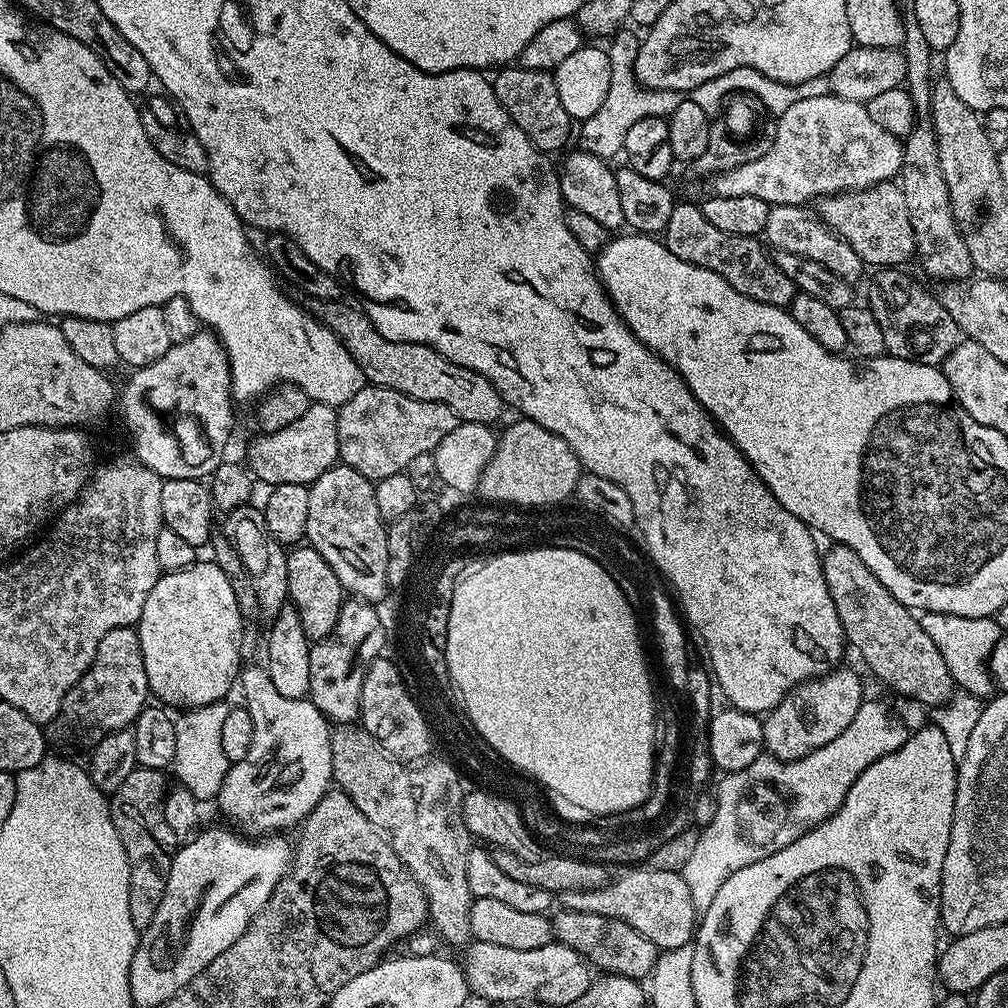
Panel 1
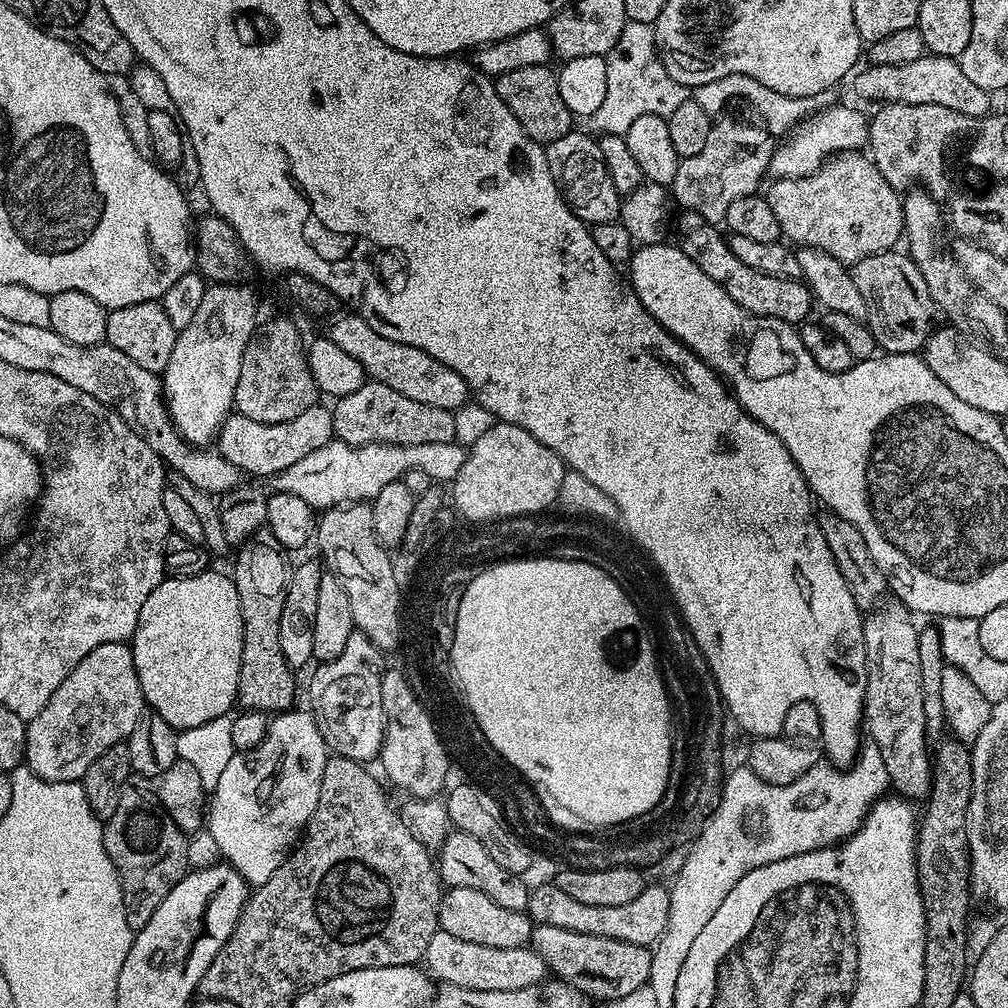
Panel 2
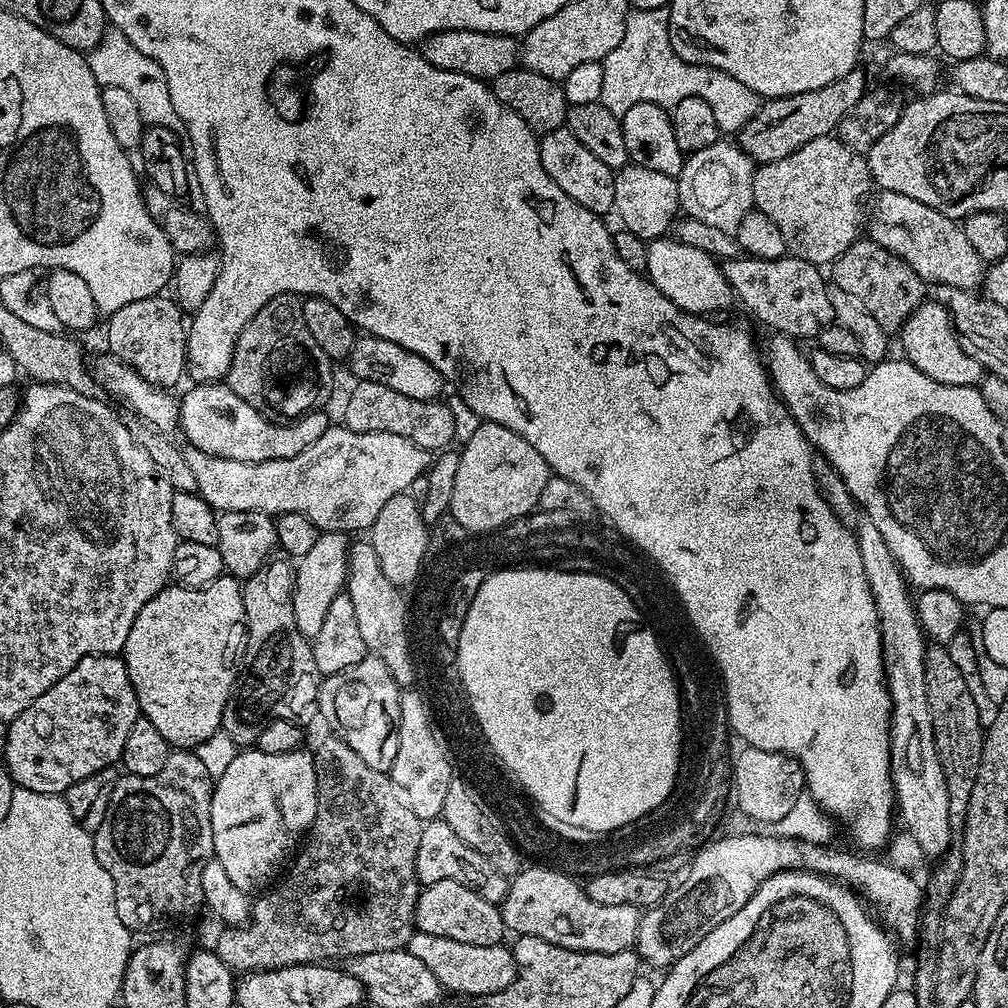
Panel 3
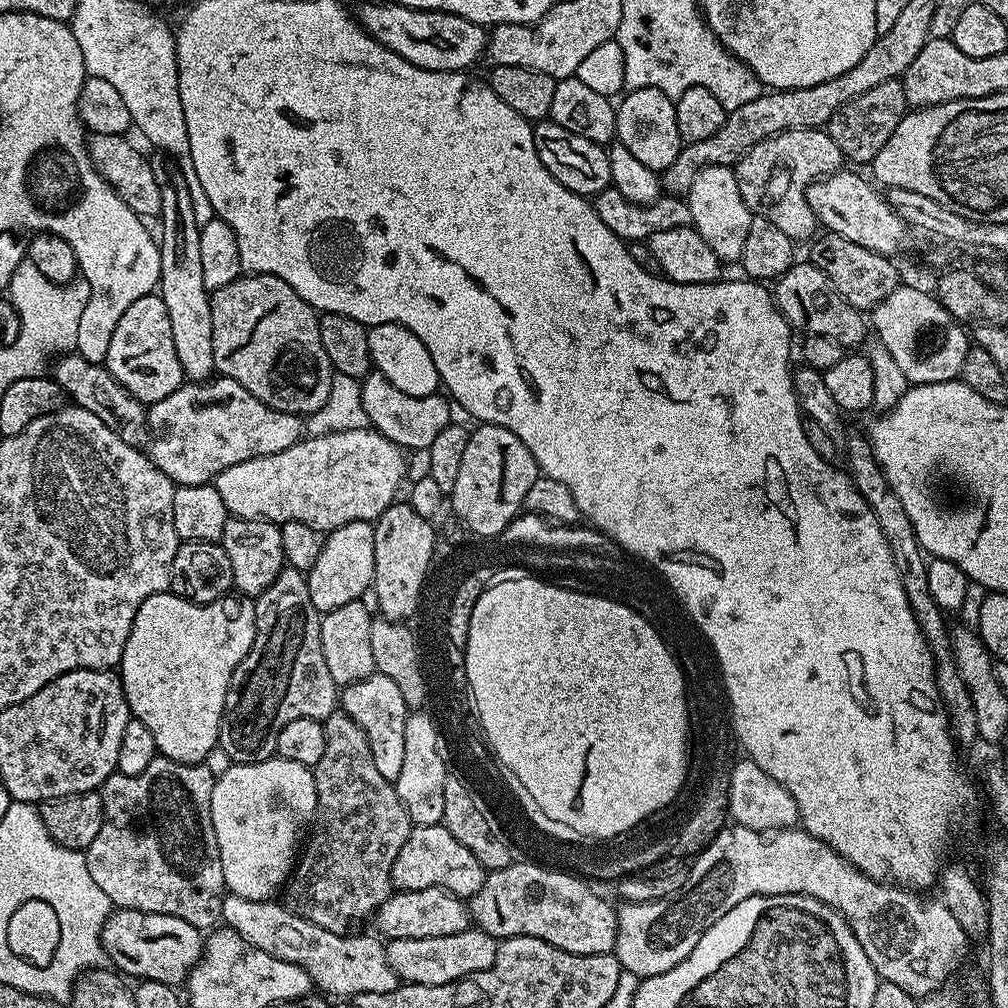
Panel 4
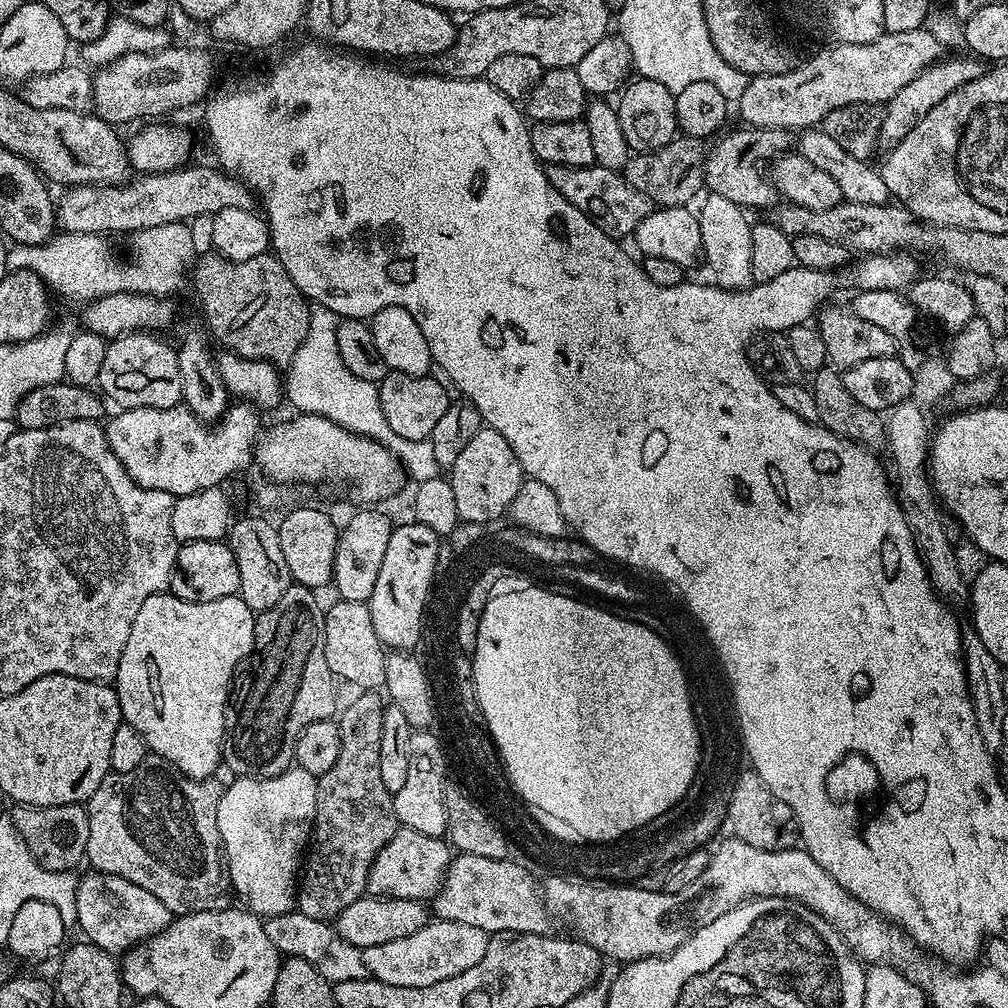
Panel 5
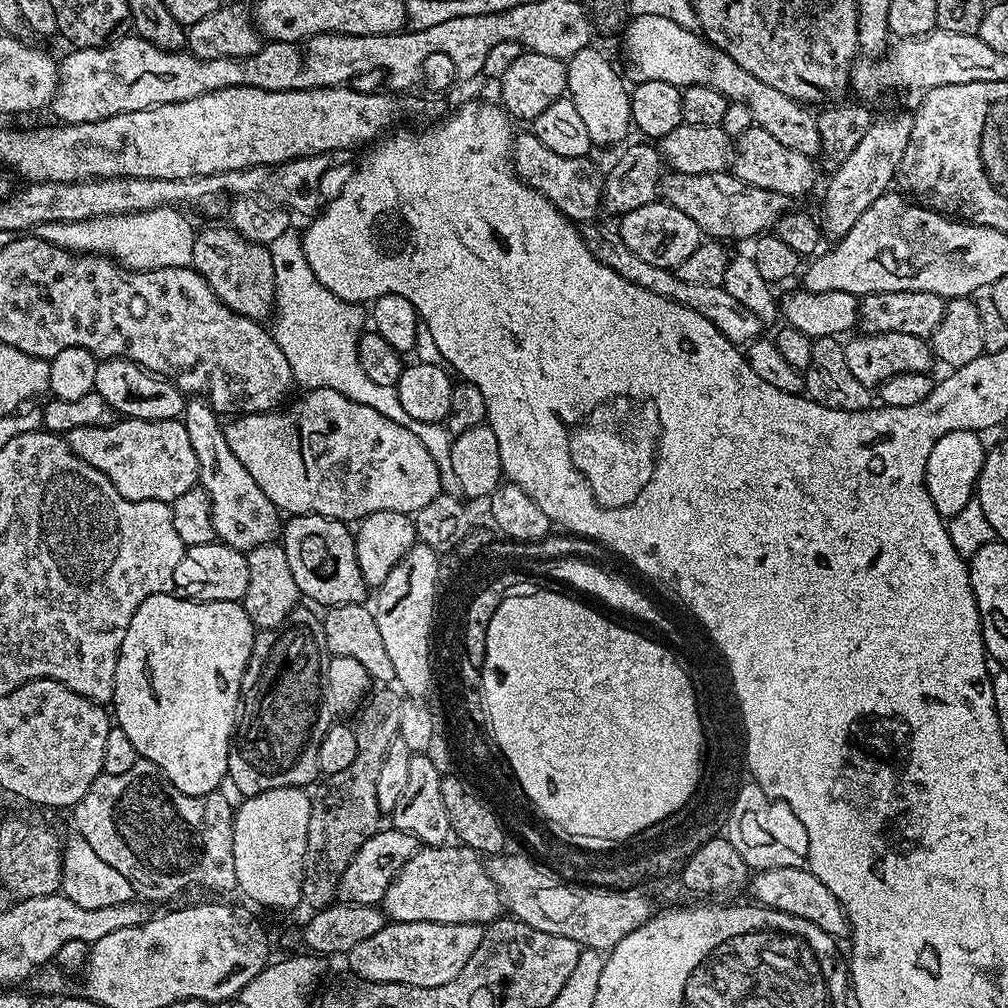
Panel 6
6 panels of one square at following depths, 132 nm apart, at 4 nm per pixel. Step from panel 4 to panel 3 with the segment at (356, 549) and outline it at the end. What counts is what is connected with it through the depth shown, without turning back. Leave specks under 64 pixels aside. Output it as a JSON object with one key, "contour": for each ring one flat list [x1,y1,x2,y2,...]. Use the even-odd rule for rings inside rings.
{"contour":[[321,532,318,542,304,556,299,557,295,565,296,581,294,582,294,622,303,636,313,637,318,634,330,602,345,591,348,582,348,545,349,537,342,532]]}

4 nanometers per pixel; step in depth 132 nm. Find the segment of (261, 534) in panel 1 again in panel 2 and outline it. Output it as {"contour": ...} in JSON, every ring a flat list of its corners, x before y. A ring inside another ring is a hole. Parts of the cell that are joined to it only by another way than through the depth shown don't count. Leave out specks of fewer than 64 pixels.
{"contour":[[260,539,245,540,239,545,236,569,230,572,236,583,244,619,244,649,236,694,241,709,275,714,289,711,296,700,297,673,284,663,282,650,278,646,278,630,282,622,282,606,286,602,290,564,284,561,285,553,275,543]]}

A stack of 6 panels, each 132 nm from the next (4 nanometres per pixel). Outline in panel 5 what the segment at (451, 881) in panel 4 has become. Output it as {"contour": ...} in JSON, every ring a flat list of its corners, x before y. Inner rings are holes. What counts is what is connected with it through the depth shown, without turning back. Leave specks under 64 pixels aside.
{"contour":[[397,827,394,838,390,838,386,846,382,846,378,858,374,858,370,866,367,895,406,898,421,902,431,901,444,885,453,855,453,849,444,836,418,834,418,830]]}

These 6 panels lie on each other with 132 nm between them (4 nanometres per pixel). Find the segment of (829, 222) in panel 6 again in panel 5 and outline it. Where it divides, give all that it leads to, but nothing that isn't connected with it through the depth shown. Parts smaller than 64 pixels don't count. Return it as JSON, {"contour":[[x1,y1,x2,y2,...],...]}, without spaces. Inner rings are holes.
{"contour":[[964,54,961,60,948,59,941,58,926,70,922,70,922,74,914,78,914,82,902,86,902,90,898,90,898,94,894,94,894,98,890,98,888,103,883,105,880,144,886,146,885,149,891,150,898,142,902,142,902,138,906,138,906,134,910,134,910,130,914,130,914,126,918,126,918,122,922,122,922,118,926,118,926,114,930,114,930,110,938,106,938,102,942,102,942,98,946,98,946,94,954,94,954,90,966,86,966,82,974,82,974,78,986,71,985,65,971,54]]}

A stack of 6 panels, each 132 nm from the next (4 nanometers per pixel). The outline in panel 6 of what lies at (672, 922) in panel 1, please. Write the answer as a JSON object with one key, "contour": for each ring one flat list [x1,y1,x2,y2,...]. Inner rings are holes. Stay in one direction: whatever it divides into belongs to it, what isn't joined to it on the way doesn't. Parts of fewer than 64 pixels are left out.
{"contour":[[449,842,417,847,406,866,398,870,394,882,390,882,382,907,385,917,394,924,470,922,487,926,501,915,502,897,480,853,459,842]]}

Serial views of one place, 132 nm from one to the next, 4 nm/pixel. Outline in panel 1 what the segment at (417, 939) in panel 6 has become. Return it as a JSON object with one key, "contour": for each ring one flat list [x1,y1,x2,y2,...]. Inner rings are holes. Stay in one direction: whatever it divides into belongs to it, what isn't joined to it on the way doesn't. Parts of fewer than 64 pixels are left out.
{"contour":[[475,939,463,949,462,955,469,993,473,997,493,1000,496,1004,512,1004,515,1000,531,1001,541,988,556,986,559,980,566,979,582,965,582,957,570,950,570,946,559,942,538,946,538,950,509,950,506,946,494,946,494,942]]}

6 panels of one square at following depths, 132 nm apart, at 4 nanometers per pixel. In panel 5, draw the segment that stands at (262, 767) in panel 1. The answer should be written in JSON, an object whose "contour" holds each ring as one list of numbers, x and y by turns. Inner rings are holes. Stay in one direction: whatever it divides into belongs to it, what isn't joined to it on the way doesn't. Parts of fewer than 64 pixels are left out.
{"contour":[[295,766,277,776,241,776,225,787,222,802,218,802,218,834,231,887,245,900,241,901,248,911,261,918,286,914,297,907,298,873,316,819,316,781,317,777]]}

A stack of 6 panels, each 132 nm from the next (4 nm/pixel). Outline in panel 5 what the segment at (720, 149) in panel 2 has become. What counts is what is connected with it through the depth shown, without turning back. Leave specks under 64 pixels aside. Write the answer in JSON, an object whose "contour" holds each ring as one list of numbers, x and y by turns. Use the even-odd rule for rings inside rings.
{"contour":[[708,194,703,200,704,205,698,208,704,247,702,260,712,271,711,279,719,287,729,288,732,292,752,287,754,266,750,264,750,234,753,221,748,220,749,213,730,202,730,198,722,198,722,194]]}

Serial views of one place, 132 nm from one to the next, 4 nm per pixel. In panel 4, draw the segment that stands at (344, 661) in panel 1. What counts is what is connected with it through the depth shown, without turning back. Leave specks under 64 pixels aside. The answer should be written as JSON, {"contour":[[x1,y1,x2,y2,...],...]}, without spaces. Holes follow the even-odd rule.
{"contour":[[375,671,358,682,343,685,338,696,338,704,351,720,360,724,360,729,366,734,370,742,370,754,374,754,374,766,381,772,382,778,395,782,402,770,402,761,406,755,406,718,410,711,408,703,402,698,402,690,398,690,397,684,390,682,390,678]]}

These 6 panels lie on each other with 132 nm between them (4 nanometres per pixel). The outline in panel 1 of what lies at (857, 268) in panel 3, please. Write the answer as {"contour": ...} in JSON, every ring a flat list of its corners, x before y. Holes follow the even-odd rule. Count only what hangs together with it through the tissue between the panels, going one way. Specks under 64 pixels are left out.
{"contour":[[884,266,868,288,867,307,882,326,886,338,886,353,919,364,943,365,944,359,956,349,962,333,954,318,942,306,939,297,927,292,922,285,896,266]]}

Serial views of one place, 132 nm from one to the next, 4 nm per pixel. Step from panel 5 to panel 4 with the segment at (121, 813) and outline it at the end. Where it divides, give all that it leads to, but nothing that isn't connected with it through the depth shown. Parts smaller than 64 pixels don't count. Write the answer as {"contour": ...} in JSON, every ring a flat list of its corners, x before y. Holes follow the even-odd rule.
{"contour":[[157,754,154,762,142,770,142,774,127,776,121,772,113,772,110,778,106,778,104,787,99,789,100,797,104,803,104,817,102,818,102,830,94,837,94,842,84,852,86,866,90,870,90,878,100,887,102,894,112,901,116,908,129,908,130,910,142,910,150,914,170,914,174,918,182,918,182,922,190,922,190,926,201,930,212,930,221,923,222,902,225,898,224,875,222,874,222,858,218,850,218,838,214,834,212,815,210,814,210,798,216,785,216,777,210,774,205,764,179,764,170,758]]}

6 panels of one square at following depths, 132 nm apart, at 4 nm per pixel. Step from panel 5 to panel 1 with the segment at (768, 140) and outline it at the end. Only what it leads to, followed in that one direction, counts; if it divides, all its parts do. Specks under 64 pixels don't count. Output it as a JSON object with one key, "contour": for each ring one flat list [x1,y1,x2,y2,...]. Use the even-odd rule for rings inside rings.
{"contour":[[899,183,875,184,857,192,839,192,833,196,821,196,814,211,830,231,837,232,843,240,850,242,850,246,854,246,856,253,864,259,865,265,904,266,908,259,916,256,914,230,910,226,910,213,906,210,906,198]]}

